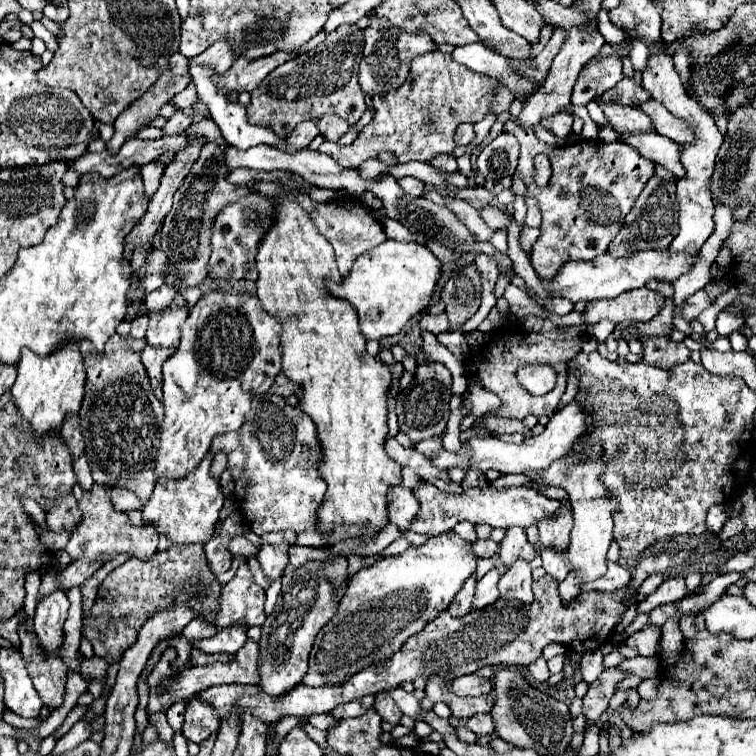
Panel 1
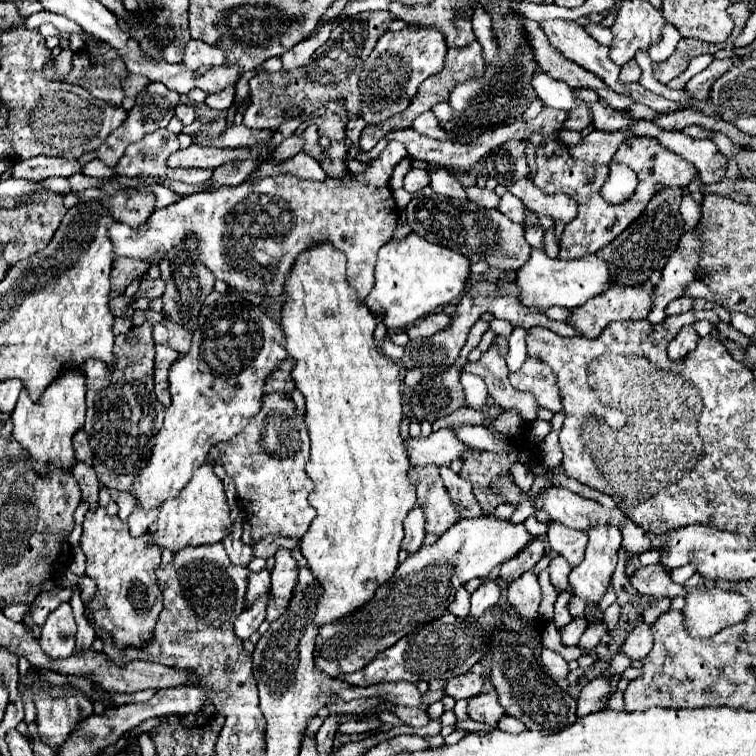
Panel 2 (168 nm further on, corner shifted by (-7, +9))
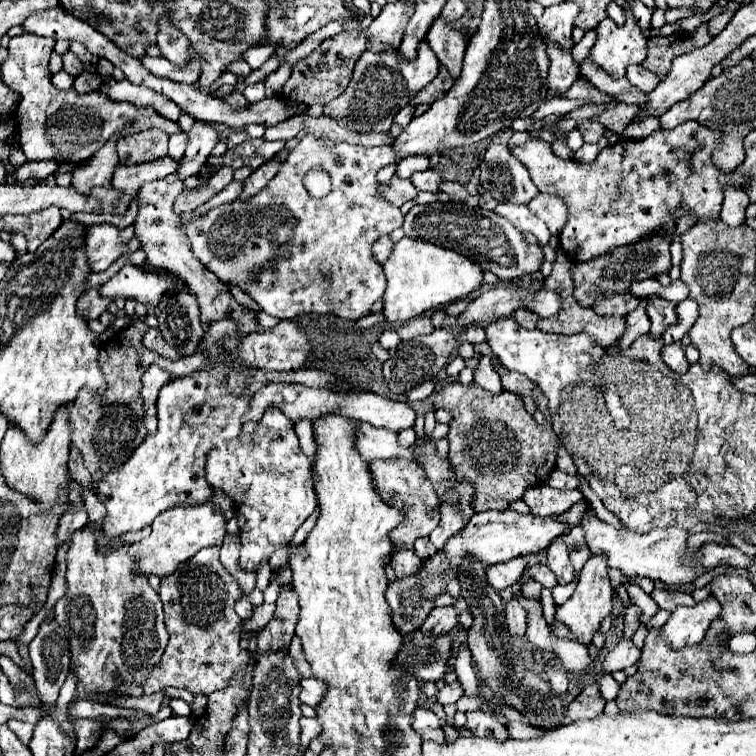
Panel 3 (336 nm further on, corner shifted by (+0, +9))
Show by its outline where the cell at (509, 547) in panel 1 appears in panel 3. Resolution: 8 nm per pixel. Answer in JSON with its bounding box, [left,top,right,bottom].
[486,556,528,590]

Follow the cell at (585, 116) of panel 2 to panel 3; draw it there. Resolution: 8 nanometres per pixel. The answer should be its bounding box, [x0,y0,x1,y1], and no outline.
[576,120,604,142]

